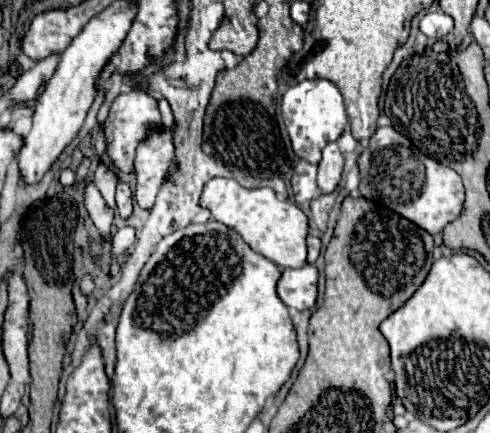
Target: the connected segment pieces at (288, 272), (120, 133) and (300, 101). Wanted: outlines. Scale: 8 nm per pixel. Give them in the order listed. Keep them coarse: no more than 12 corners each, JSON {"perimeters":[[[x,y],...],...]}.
{"perimeters":[[[282,268],[280,300],[296,310],[314,308],[318,270]],[[120,94],[106,118],[106,152],[122,174],[160,128],[158,102]],[[330,80],[282,96],[294,152],[312,164],[348,124]]]}

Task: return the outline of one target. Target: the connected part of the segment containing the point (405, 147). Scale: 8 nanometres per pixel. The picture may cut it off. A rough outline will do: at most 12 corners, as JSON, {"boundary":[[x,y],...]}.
{"boundary":[[392,126],[358,158],[362,196],[432,236],[462,212],[452,168]]}

